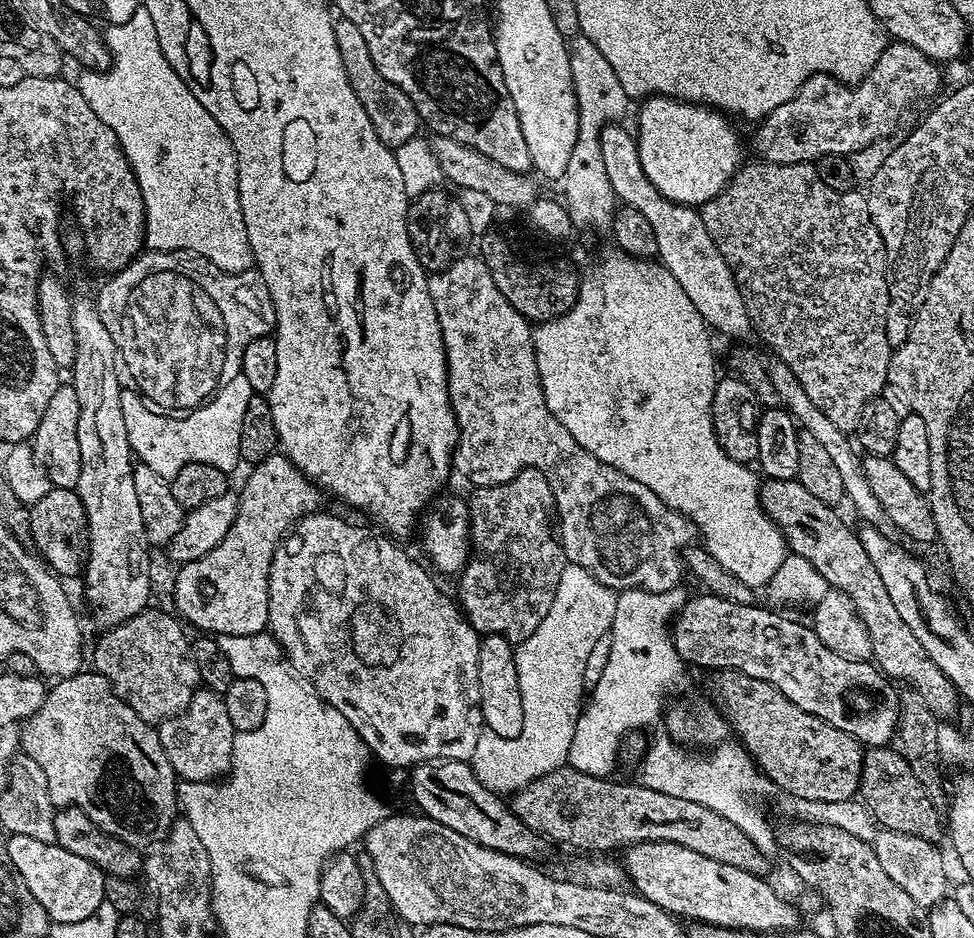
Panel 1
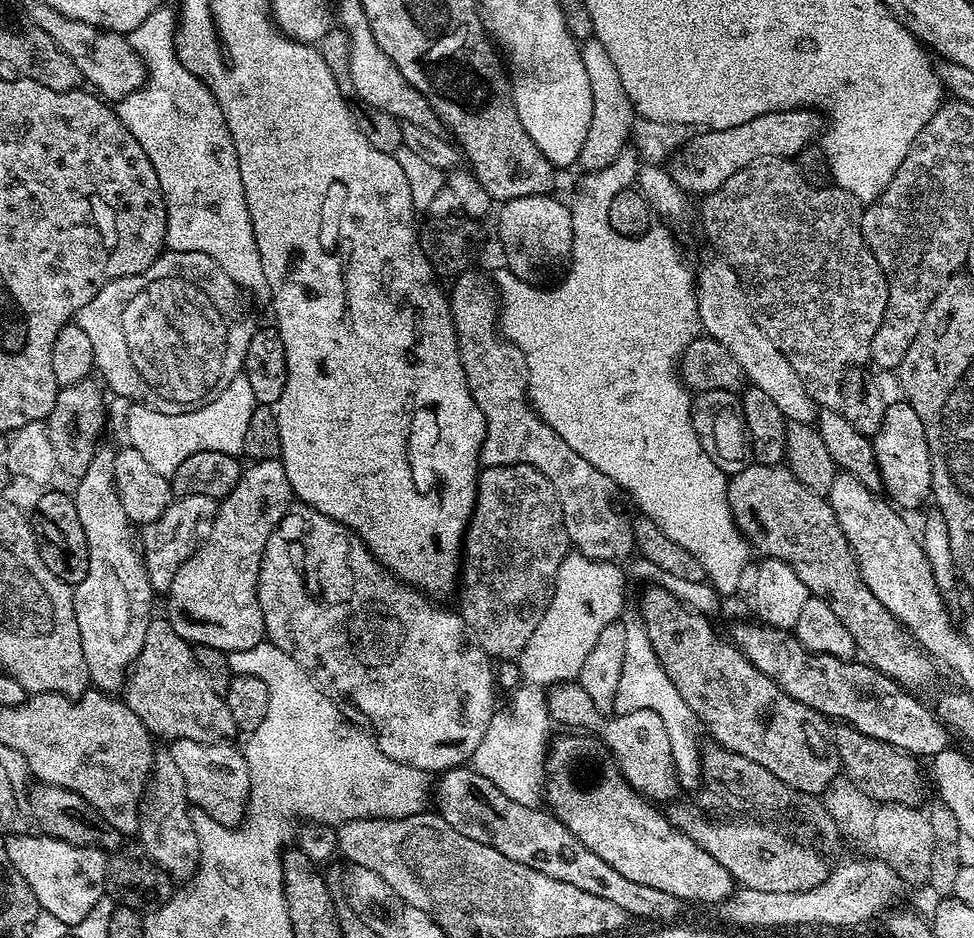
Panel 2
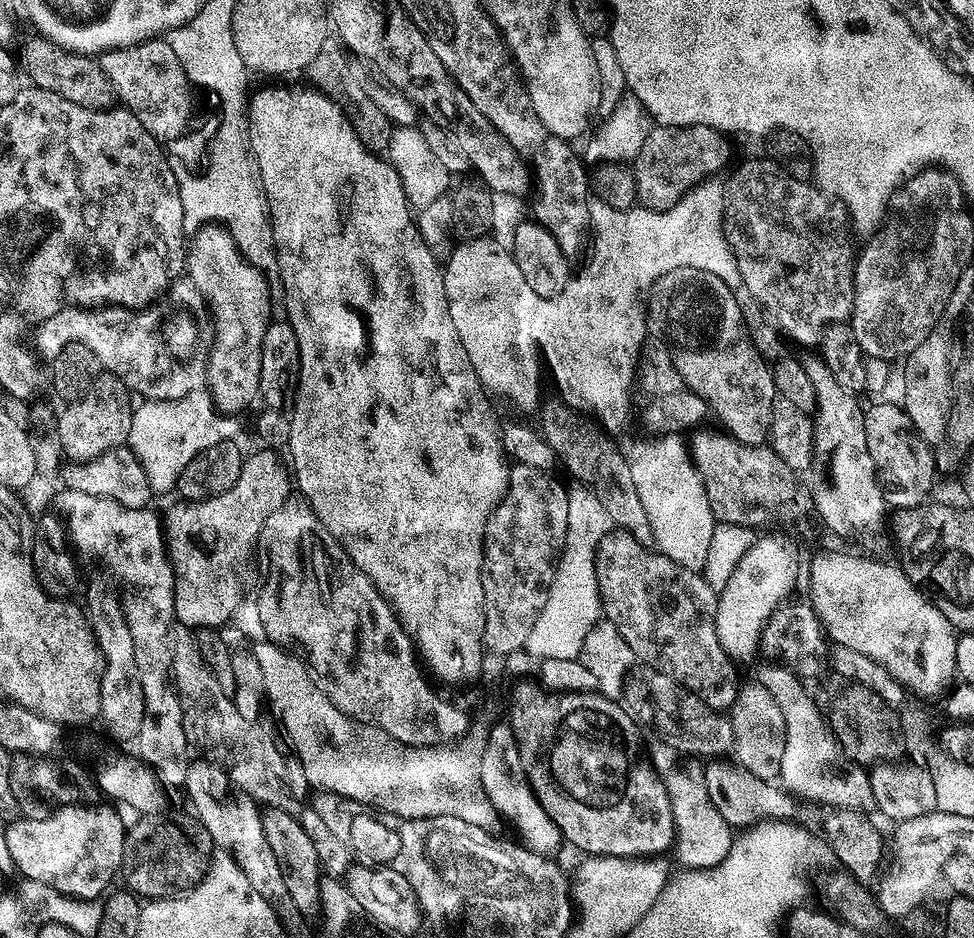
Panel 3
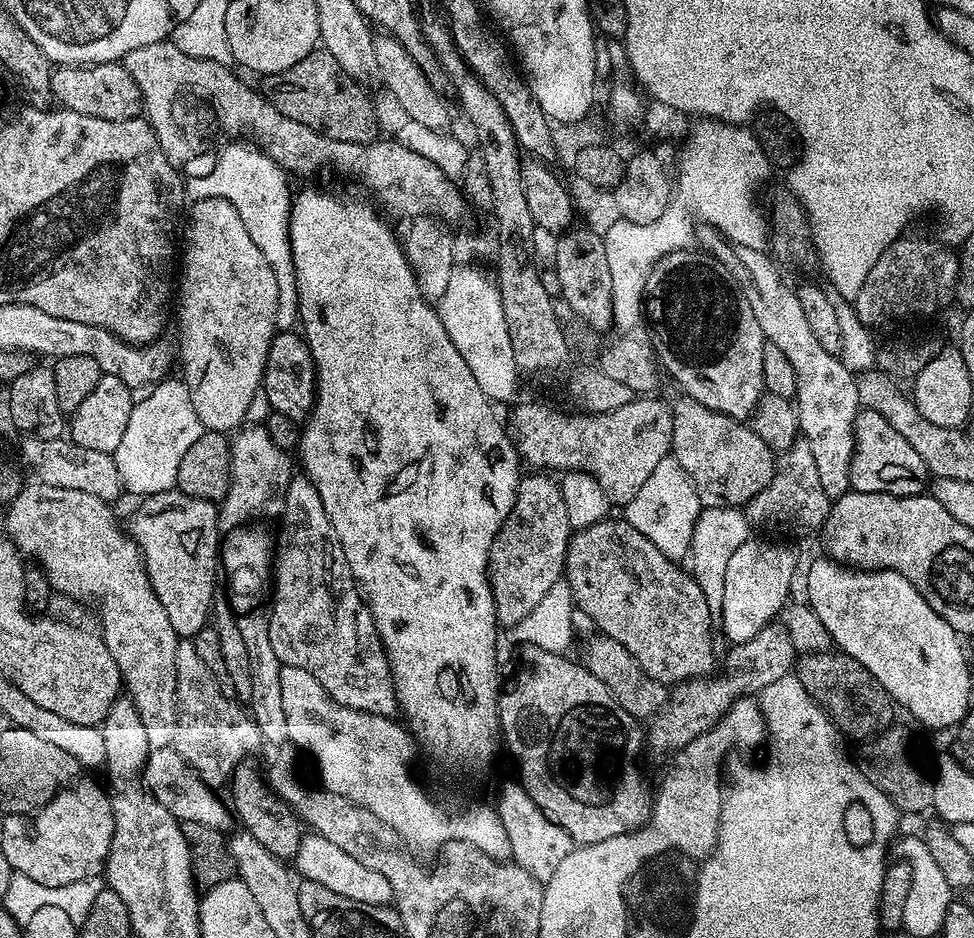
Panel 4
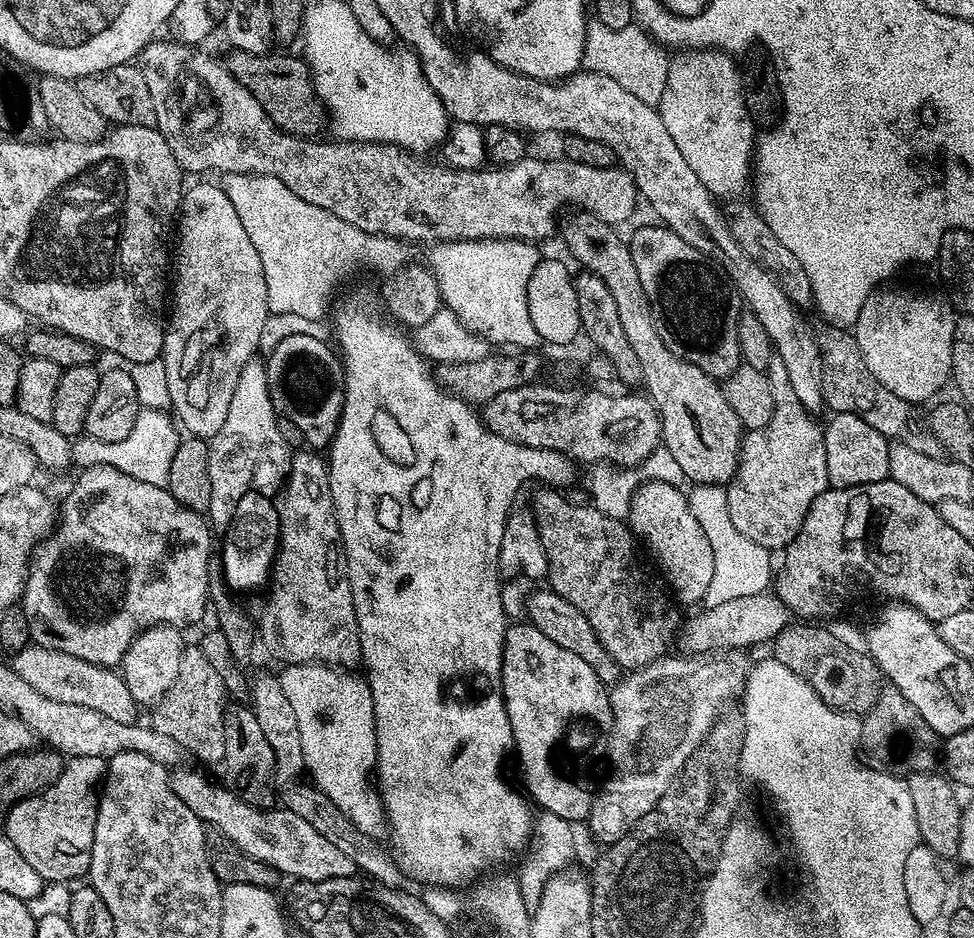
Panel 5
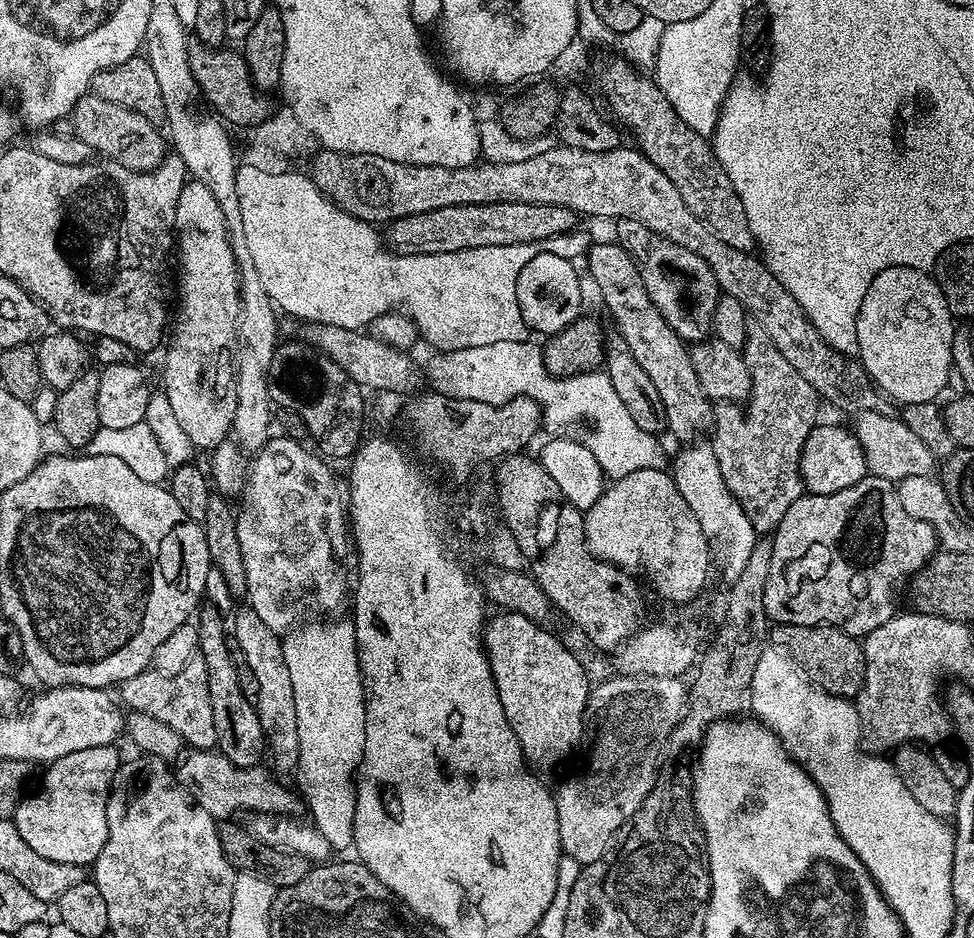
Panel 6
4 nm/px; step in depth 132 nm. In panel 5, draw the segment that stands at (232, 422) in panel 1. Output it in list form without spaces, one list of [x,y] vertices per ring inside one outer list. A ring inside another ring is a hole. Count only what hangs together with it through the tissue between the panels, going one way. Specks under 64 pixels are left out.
[[[141,407],[138,418],[134,418],[134,427],[130,434],[126,434],[126,438],[122,438],[122,442],[102,442],[85,435],[73,443],[72,458],[80,466],[114,466],[114,470],[122,470],[122,474],[130,474],[130,478],[138,478],[138,482],[150,482],[150,486],[167,488],[170,462],[174,459],[174,452],[178,450],[181,439],[181,429],[167,411]]]

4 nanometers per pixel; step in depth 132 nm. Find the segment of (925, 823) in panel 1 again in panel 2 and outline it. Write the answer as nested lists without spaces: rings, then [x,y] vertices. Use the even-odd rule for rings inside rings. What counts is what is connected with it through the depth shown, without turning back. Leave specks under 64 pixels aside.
[[[841,723],[835,729],[836,745],[838,746],[838,758],[846,780],[853,784],[858,790],[871,796],[876,802],[891,802],[893,804],[915,805],[920,796],[920,768],[917,757],[909,752],[904,752],[898,746],[892,746],[890,742],[870,738],[870,734],[862,734],[862,730],[853,728],[851,724]]]

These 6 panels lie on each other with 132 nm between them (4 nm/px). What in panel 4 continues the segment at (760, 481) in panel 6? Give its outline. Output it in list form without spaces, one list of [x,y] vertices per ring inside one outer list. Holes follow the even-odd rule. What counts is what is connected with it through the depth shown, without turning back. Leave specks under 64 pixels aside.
[[[800,438],[791,448],[779,453],[776,473],[768,486],[748,501],[746,515],[753,529],[761,528],[764,532],[781,532],[784,536],[804,536],[807,532],[819,533],[823,529],[829,507],[830,497],[826,494],[826,490],[822,490],[822,482],[818,482],[818,466],[814,466],[814,454],[810,454],[807,440]]]

